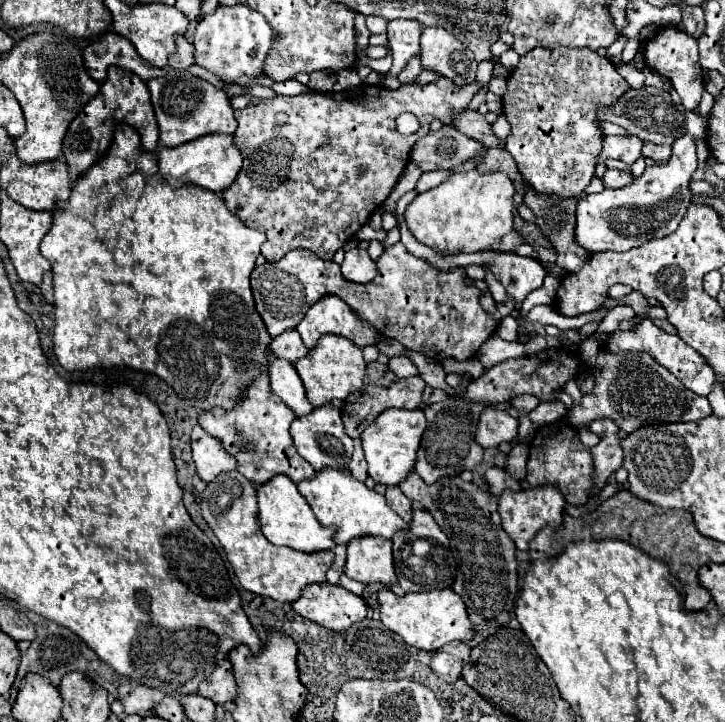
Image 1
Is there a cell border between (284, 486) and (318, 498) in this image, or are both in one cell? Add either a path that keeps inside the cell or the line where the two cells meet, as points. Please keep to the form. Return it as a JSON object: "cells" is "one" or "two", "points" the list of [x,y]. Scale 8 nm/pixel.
{"cells":"two","points":[[298,483],[299,492],[305,497],[309,506],[311,506],[317,522],[321,526],[334,529],[336,545]]}

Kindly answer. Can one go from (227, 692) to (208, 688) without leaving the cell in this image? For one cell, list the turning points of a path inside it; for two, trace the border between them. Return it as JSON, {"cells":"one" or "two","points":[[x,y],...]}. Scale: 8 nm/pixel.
{"cells":"one","points":[[218,686]]}

